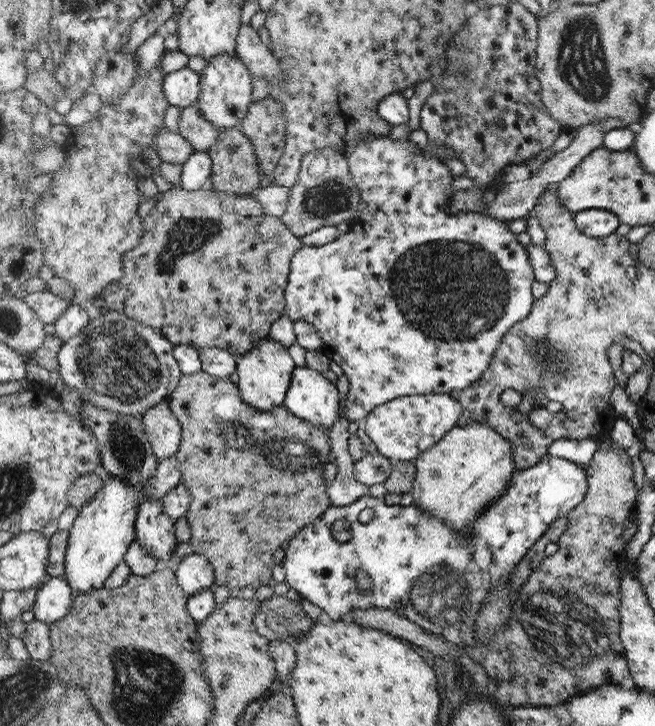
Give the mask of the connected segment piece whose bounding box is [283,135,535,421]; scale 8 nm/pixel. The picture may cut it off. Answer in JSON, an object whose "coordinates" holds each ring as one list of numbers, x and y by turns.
{"coordinates":[[385,135,377,136,365,143,357,143,347,152,346,158,351,178,360,192,356,214,349,221,350,230,324,246,304,246,296,251,291,260,291,274,283,298,287,306,284,314,294,322,302,319,315,325,316,332,323,338,321,349,324,350,324,354,327,354,328,358,336,363,348,377,349,391,344,401,344,414,349,421,359,421,376,407,390,403,401,396,448,395,453,390,462,390,483,378,484,371,491,366,491,360,499,344,503,342,504,335,516,323,520,323,531,314,535,303,531,290,532,283,535,281,535,269,532,268,531,256,527,248,518,242,517,234,511,232,506,221,495,220,490,215,482,213,482,210,476,213,450,210,452,196,456,196,455,188,453,188,454,175,445,166,442,154,438,150,422,149,408,136,401,135,399,139,394,139]]}

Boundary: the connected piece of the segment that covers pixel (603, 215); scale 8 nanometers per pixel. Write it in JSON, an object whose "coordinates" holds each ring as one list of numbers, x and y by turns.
{"coordinates":[[591,208,574,214,575,224,586,236,604,238,614,234,619,218,608,209]]}

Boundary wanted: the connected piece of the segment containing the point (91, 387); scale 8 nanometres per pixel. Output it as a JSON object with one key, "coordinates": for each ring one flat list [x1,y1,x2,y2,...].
{"coordinates":[[112,309,105,315,95,316,80,335,65,343,60,351,61,366,58,371,67,386,79,390,82,398,92,402,94,406,143,418,150,408,170,400,179,387,184,372,175,356,175,347,162,330,142,323,124,311]]}

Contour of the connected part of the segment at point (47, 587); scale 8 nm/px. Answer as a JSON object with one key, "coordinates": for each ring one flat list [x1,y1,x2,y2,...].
{"coordinates":[[62,576,51,577,39,589,34,609,35,618,63,625,66,616,72,612,72,606,74,606,74,588,68,583,68,579]]}

